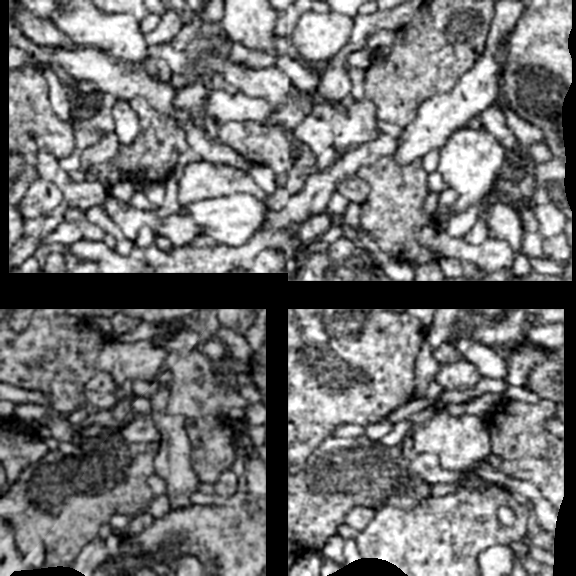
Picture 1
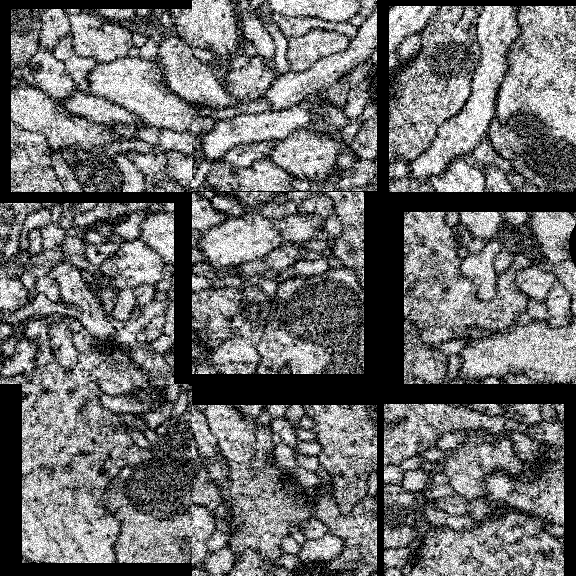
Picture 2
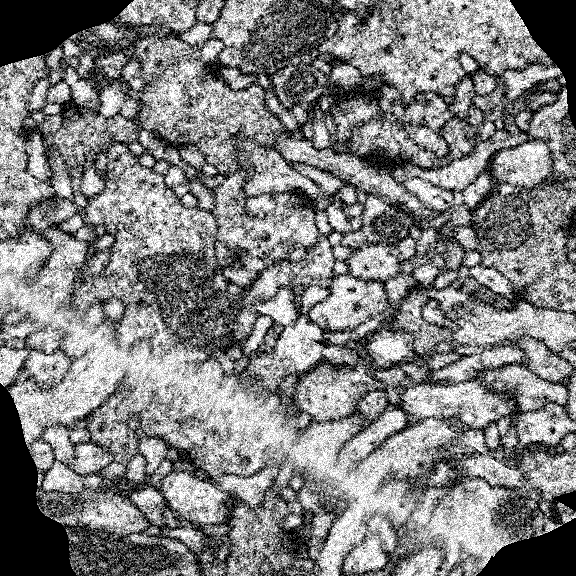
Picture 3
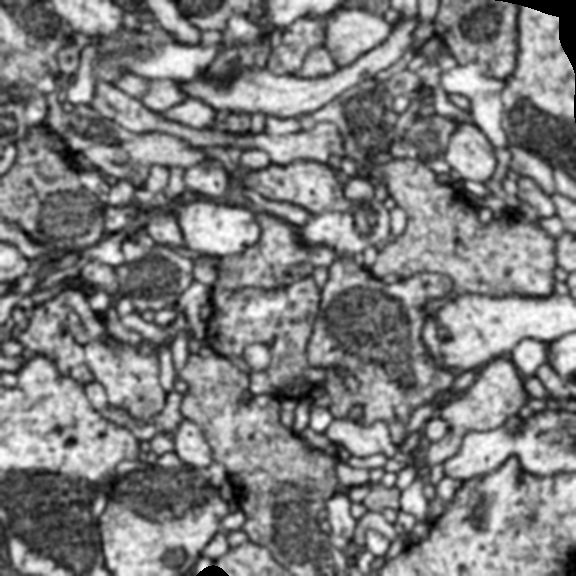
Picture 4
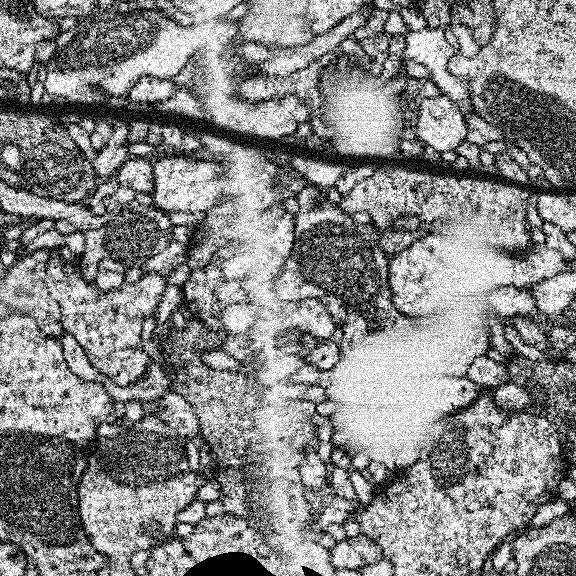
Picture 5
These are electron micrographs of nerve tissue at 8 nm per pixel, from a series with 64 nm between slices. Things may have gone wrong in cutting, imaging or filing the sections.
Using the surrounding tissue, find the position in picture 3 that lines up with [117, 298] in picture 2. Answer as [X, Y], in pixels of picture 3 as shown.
[367, 221]

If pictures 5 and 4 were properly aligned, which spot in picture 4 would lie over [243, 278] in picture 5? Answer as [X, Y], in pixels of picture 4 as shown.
[260, 319]

